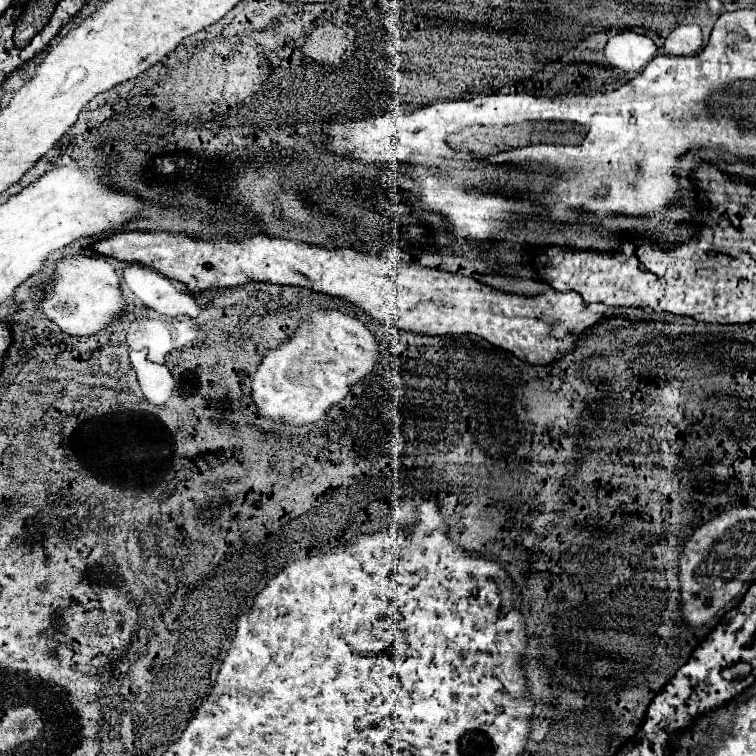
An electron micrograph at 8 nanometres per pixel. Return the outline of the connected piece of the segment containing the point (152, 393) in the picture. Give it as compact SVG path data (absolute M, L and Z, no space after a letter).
M131 351L129 361L137 373L141 391L149 403L163 405L171 397L171 377L165 365L147 359L147 351Z

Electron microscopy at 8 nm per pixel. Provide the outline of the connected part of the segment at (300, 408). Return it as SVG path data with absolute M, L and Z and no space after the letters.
M317 311L307 317L307 321L301 325L301 329L295 333L295 337L281 347L267 353L263 363L259 365L255 377L253 377L253 401L263 417L271 417L275 421L291 423L291 425L309 425L313 421L319 421L327 409L335 403L339 403L353 383L357 383L361 377L373 371L377 359L377 341L367 331L367 327L339 311Z

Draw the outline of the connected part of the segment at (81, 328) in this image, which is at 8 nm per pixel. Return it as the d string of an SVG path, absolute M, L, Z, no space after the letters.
M73 253L63 257L51 281L47 281L37 307L53 321L61 331L69 335L93 335L107 327L109 321L121 317L121 309L125 305L125 297L119 289L119 279L115 269L97 257L89 257L85 253Z

